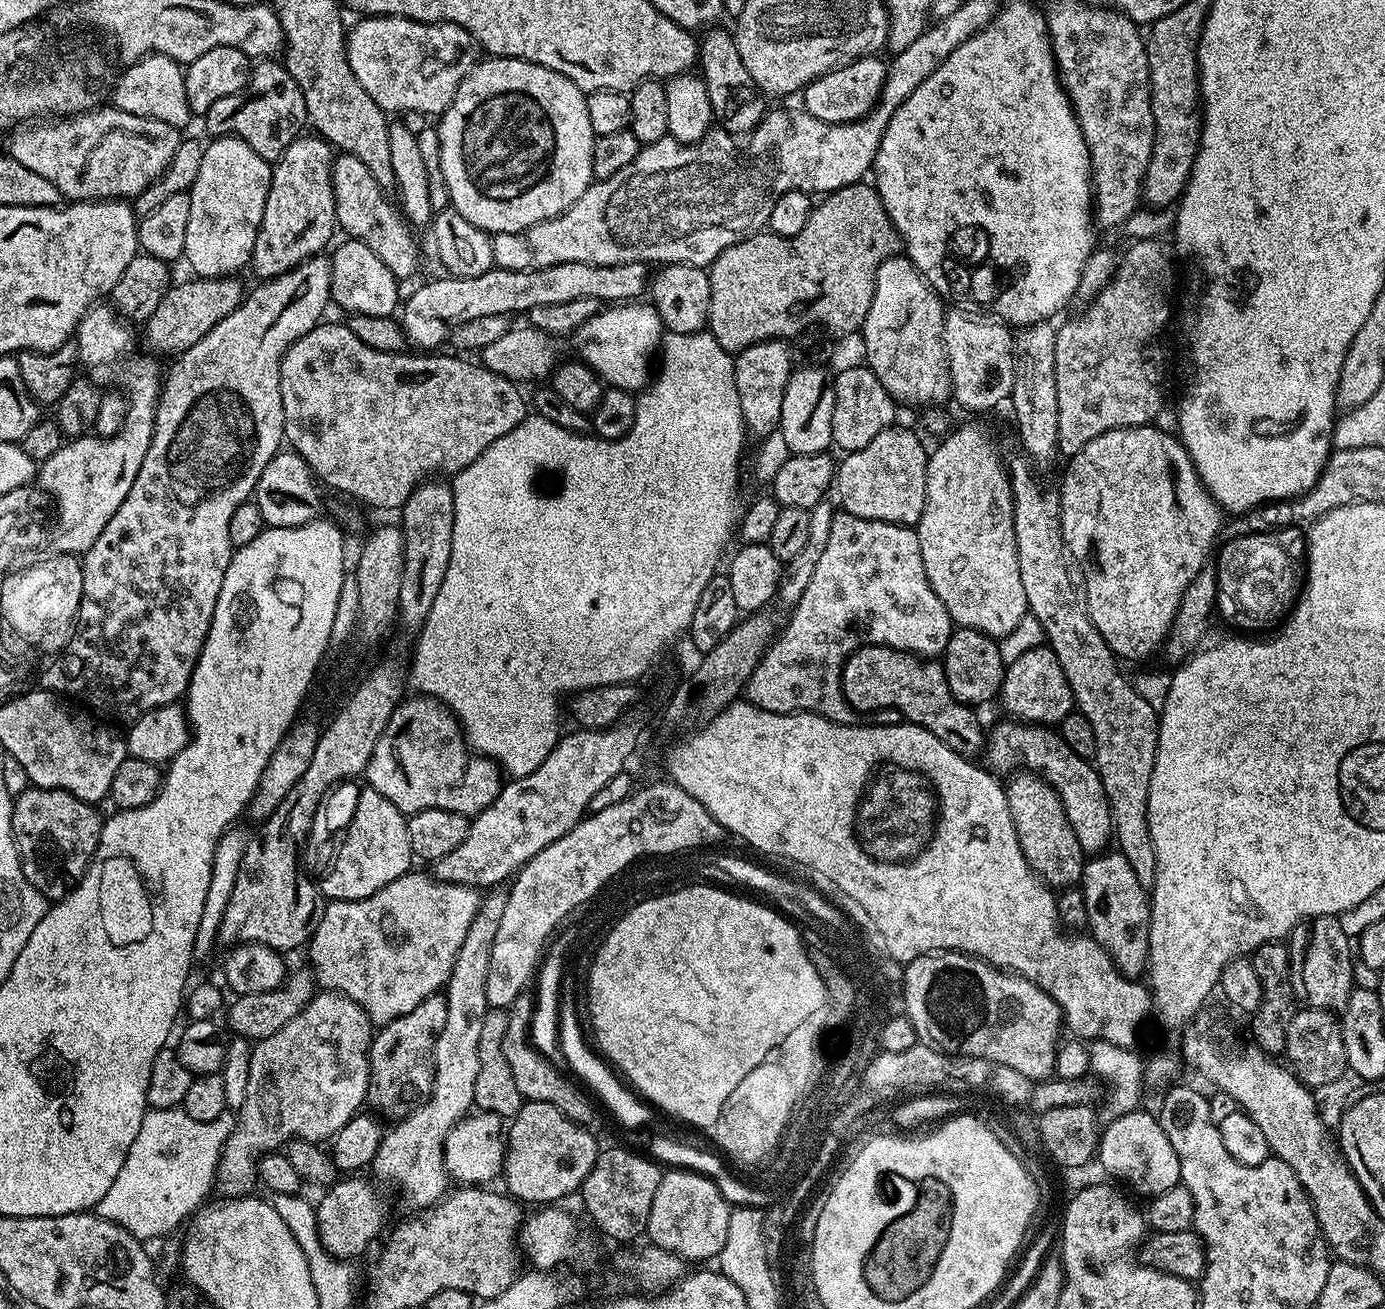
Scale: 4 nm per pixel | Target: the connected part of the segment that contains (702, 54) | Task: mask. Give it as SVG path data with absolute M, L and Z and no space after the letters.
M720 26L709 27L698 40L698 68L702 73L706 94L710 94L715 123L733 134L751 133L764 117L766 100L742 62L740 45L735 35L731 31L723 32Z

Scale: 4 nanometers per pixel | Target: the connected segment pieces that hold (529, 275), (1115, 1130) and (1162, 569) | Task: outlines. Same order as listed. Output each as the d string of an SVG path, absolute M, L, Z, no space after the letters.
M564 262L558 266L546 266L542 270L506 270L492 267L486 274L478 274L478 278L462 278L448 276L444 280L432 280L412 292L412 297L402 304L402 327L409 345L417 344L420 350L436 350L440 343L450 336L450 326L470 322L472 318L483 315L527 314L534 306L554 306L557 302L574 302L574 298L594 298L601 302L632 302L645 295L650 284L650 268L648 264L626 262L618 266L594 266L586 262Z
M1137 1110L1109 1121L1101 1131L1096 1156L1108 1173L1124 1180L1148 1198L1154 1198L1179 1183L1181 1167L1159 1117L1144 1111Z
M1109 426L1106 434L1098 434L1082 450L1075 452L1067 461L1068 469L1064 472L1064 481L1058 484L1060 494L1060 521L1062 522L1062 538L1067 555L1071 557L1080 567L1080 572L1084 575L1084 588L1082 584L1082 599L1088 609L1088 616L1094 622L1098 634L1106 638L1110 650L1117 657L1125 656L1128 660L1144 660L1152 651L1159 649L1164 641L1168 639L1168 630L1172 626L1172 620L1176 617L1176 612L1180 609L1182 594L1190 582L1209 563L1208 555L1213 555L1217 547L1216 539L1220 536L1220 527L1226 519L1225 513L1214 497L1206 490L1206 486L1200 480L1200 475L1196 472L1196 467L1192 465L1192 459L1184 445L1180 443L1175 435L1163 432L1157 426L1141 426L1142 428L1128 428L1132 426Z

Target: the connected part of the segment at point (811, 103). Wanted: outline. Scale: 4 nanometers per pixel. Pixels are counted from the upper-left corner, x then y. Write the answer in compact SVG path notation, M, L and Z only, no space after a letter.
M876 54L860 56L856 60L850 60L847 64L841 64L839 68L822 74L817 80L810 81L802 89L803 111L822 122L831 124L849 124L867 116L872 107L880 101L882 86L886 82L888 64L880 61L880 58Z

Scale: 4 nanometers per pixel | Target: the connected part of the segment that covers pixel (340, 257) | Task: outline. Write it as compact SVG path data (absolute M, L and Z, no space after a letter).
M351 238L345 239L343 242L345 244L338 245L339 243L337 243L335 245L336 253L331 253L330 256L332 262L331 303L335 307L337 304L338 307L345 308L345 313L348 314L392 316L402 300L401 285L396 276L386 266L386 262L382 262L382 258L378 258L378 254L374 254L374 250L370 250L368 244Z

